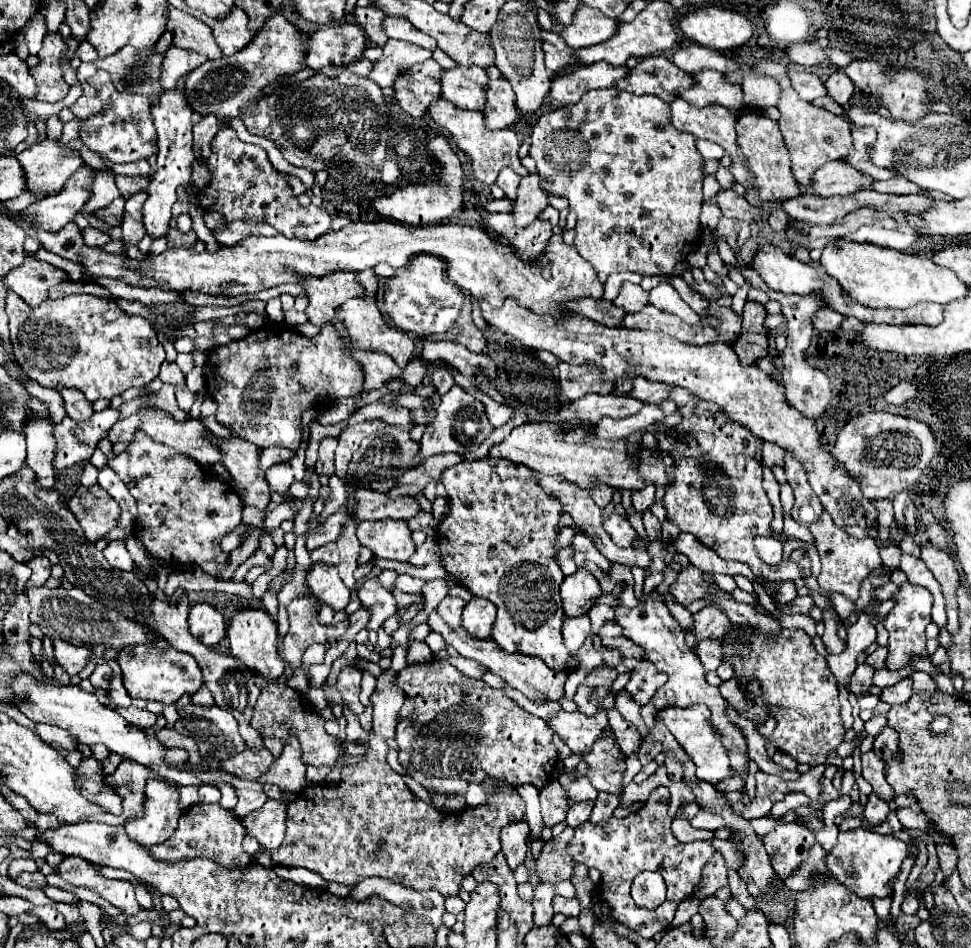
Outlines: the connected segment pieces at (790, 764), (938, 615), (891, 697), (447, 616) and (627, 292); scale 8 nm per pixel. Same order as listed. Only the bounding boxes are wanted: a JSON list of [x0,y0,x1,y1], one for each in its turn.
[[773,751,798,770],[932,593,948,629],[882,681,912,703],[436,595,466,629],[612,283,648,313]]

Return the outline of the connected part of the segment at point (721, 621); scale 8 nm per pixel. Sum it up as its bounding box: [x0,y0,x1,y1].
[694,605,732,639]

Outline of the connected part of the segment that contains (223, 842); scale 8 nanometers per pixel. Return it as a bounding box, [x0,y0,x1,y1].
[150,803,250,869]

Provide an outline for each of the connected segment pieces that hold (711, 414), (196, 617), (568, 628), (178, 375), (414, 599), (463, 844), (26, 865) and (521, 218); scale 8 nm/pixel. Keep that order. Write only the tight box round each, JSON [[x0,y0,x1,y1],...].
[[658,389,810,581],[188,603,226,647],[562,615,590,653],[158,361,184,385],[392,589,422,609],[270,669,526,895],[8,859,38,877],[512,173,550,227]]

